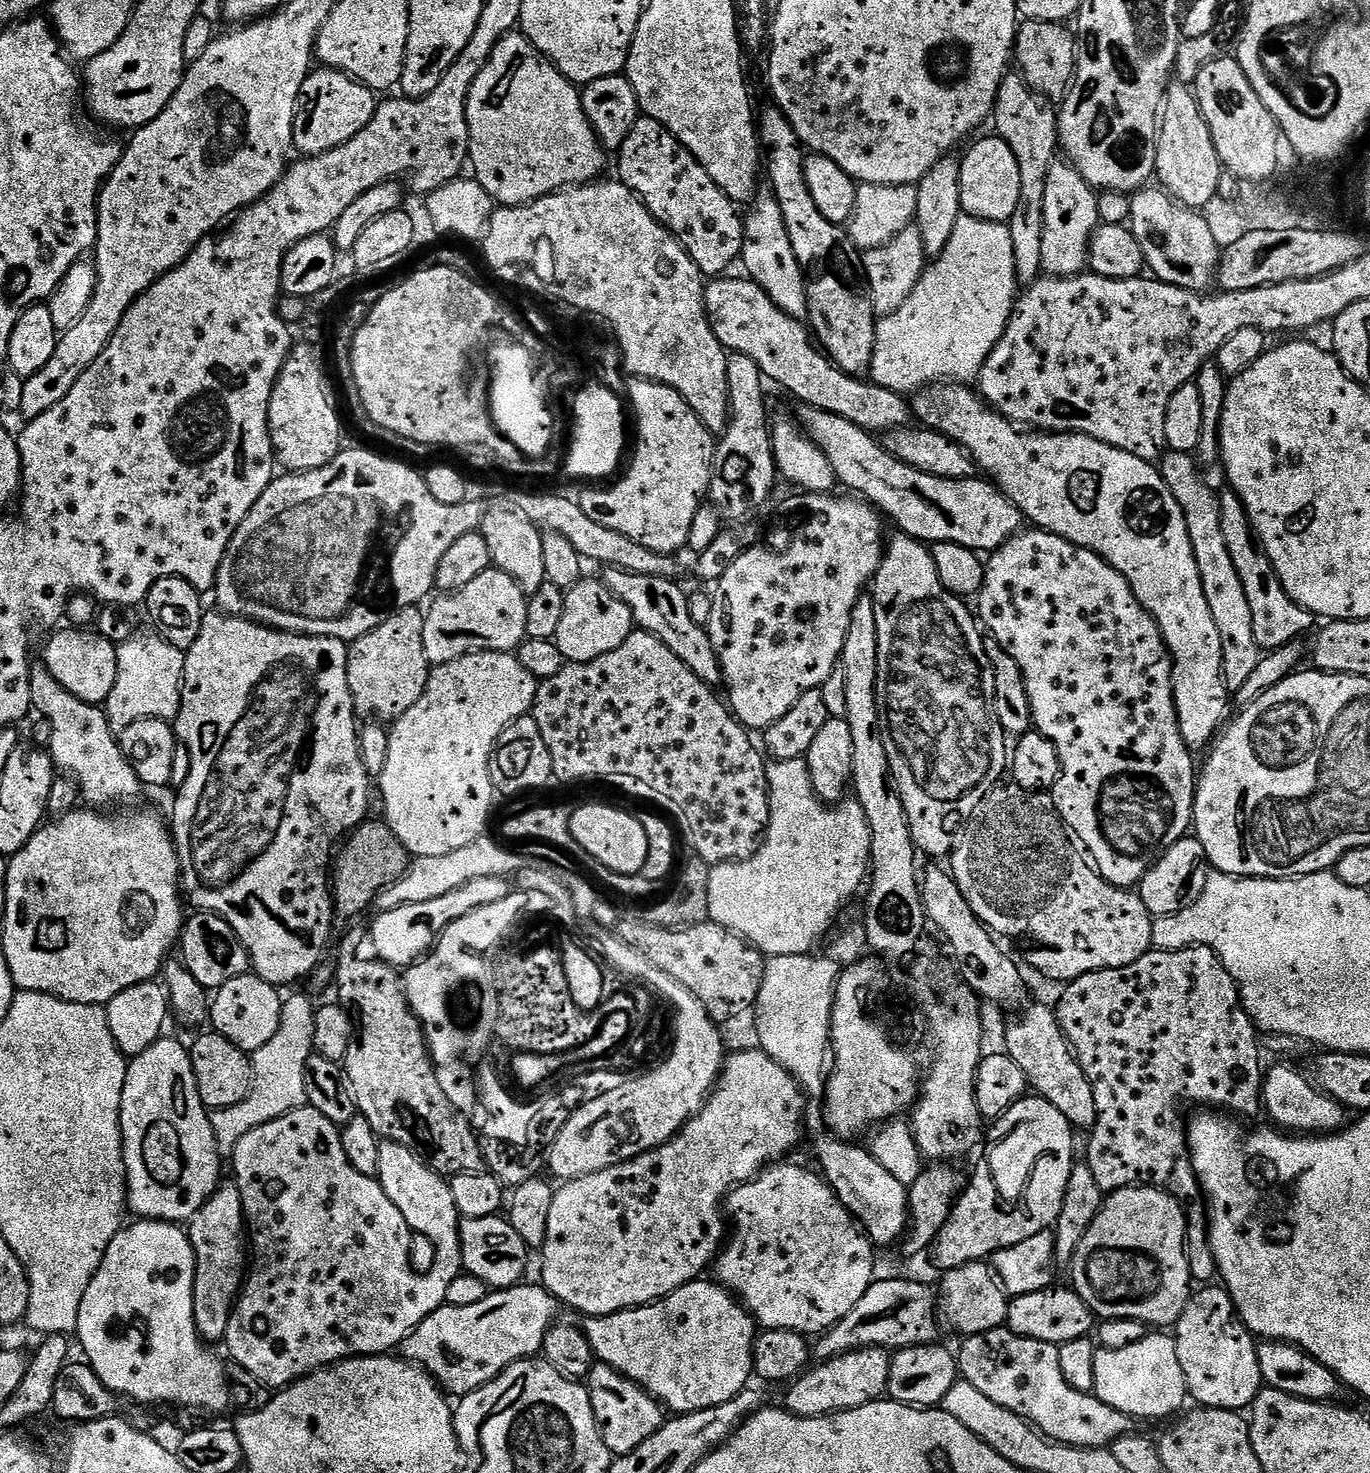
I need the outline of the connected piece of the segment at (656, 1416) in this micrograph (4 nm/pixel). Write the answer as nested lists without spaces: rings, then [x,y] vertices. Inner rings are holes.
[[[599,1362],[593,1364],[592,1372],[586,1378],[586,1387],[590,1394],[594,1418],[600,1427],[600,1437],[602,1442],[606,1442],[613,1457],[630,1454],[664,1424],[666,1419],[664,1405],[644,1388],[639,1388],[636,1383],[625,1378],[621,1372],[614,1371],[610,1366]]]

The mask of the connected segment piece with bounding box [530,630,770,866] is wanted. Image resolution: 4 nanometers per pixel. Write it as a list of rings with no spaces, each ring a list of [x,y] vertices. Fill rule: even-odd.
[[[633,630],[633,632],[632,632],[632,633],[630,633],[630,635],[629,635],[629,636],[628,636],[628,637],[627,637],[627,638],[626,638],[626,642],[622,642],[622,646],[618,646],[618,650],[610,650],[610,654],[602,654],[602,658],[594,658],[594,659],[593,659],[593,660],[591,660],[591,661],[590,661],[590,662],[582,662],[582,663],[581,663],[581,664],[573,664],[573,663],[571,663],[571,662],[568,662],[568,663],[565,663],[565,665],[564,665],[564,668],[563,668],[563,669],[562,669],[562,670],[558,670],[558,674],[554,674],[554,678],[550,678],[550,679],[549,679],[549,680],[542,680],[542,681],[539,681],[539,683],[537,683],[537,686],[536,686],[536,697],[535,697],[535,698],[534,698],[534,702],[533,702],[533,703],[532,703],[532,711],[531,711],[531,713],[530,713],[530,714],[531,714],[531,716],[532,716],[532,717],[533,717],[533,718],[534,718],[534,722],[538,722],[538,730],[542,730],[542,738],[543,738],[543,740],[545,740],[545,742],[546,742],[546,750],[550,750],[550,762],[551,762],[551,763],[552,763],[552,774],[553,774],[553,777],[555,777],[555,779],[556,779],[556,780],[557,780],[557,781],[558,781],[558,780],[559,780],[559,779],[560,779],[560,780],[565,780],[565,782],[566,782],[566,783],[568,783],[568,784],[572,784],[572,783],[574,783],[574,782],[575,782],[575,780],[604,780],[604,779],[606,779],[606,778],[607,778],[607,776],[616,776],[616,777],[614,777],[614,778],[613,778],[613,780],[612,780],[612,784],[613,784],[613,786],[614,786],[614,787],[616,787],[616,788],[621,788],[621,790],[622,790],[622,791],[624,791],[624,792],[629,792],[629,794],[630,794],[630,795],[632,795],[632,796],[637,796],[637,798],[638,798],[638,799],[640,799],[640,800],[649,800],[649,802],[650,802],[650,803],[652,803],[652,804],[657,804],[657,806],[656,806],[656,805],[652,805],[652,806],[655,806],[655,807],[656,807],[656,808],[657,808],[657,809],[660,809],[660,808],[665,808],[665,810],[664,810],[664,809],[660,809],[660,810],[663,810],[663,811],[664,811],[664,812],[665,812],[665,813],[667,813],[667,815],[668,815],[668,816],[669,816],[669,817],[671,817],[671,819],[672,819],[672,820],[673,820],[673,821],[675,821],[675,823],[676,823],[676,824],[677,824],[677,825],[678,825],[678,828],[679,828],[679,824],[678,824],[678,823],[680,823],[680,828],[681,828],[681,829],[680,829],[680,828],[679,828],[679,831],[680,831],[680,832],[681,832],[681,833],[682,833],[682,836],[683,836],[683,832],[682,832],[682,831],[684,831],[684,836],[685,836],[685,838],[686,838],[686,839],[688,839],[688,844],[689,844],[689,846],[690,846],[690,847],[692,847],[692,848],[693,848],[693,850],[694,850],[694,851],[696,851],[696,852],[693,852],[693,853],[695,853],[695,855],[696,855],[696,856],[697,856],[697,857],[699,857],[699,859],[701,859],[701,860],[705,860],[705,861],[706,861],[706,862],[707,862],[707,863],[708,863],[708,865],[709,865],[709,866],[711,866],[711,865],[713,865],[713,864],[730,864],[730,863],[732,863],[732,861],[733,861],[733,860],[745,860],[745,859],[746,859],[746,858],[750,858],[750,857],[751,857],[751,856],[753,856],[753,854],[754,854],[754,853],[755,853],[755,852],[757,852],[757,851],[758,851],[758,849],[760,849],[760,842],[761,842],[761,840],[763,840],[763,838],[764,838],[764,834],[765,834],[765,832],[767,832],[767,831],[768,831],[768,823],[769,823],[769,822],[770,822],[770,798],[769,798],[769,797],[768,797],[768,764],[767,764],[767,763],[766,763],[766,756],[765,756],[765,753],[764,753],[764,752],[763,752],[763,751],[761,751],[761,749],[760,749],[760,748],[759,748],[759,747],[758,747],[758,744],[757,744],[757,741],[756,741],[756,744],[755,744],[755,742],[754,742],[754,741],[752,741],[752,740],[751,740],[751,738],[750,738],[750,737],[748,737],[748,736],[751,736],[751,735],[750,735],[750,732],[749,732],[749,729],[747,729],[747,728],[745,728],[745,727],[744,727],[744,725],[743,725],[743,724],[741,724],[741,723],[740,723],[740,721],[739,721],[739,720],[737,720],[737,719],[736,719],[736,717],[735,717],[735,715],[733,715],[733,713],[732,713],[732,712],[731,712],[731,711],[730,711],[730,709],[729,709],[729,707],[728,707],[728,705],[727,705],[727,703],[725,703],[725,701],[724,701],[724,700],[723,700],[723,699],[720,699],[720,700],[715,700],[715,698],[714,698],[714,697],[712,697],[712,692],[713,692],[713,689],[712,689],[712,688],[711,688],[711,687],[710,687],[710,685],[709,685],[709,684],[707,684],[707,683],[706,683],[706,682],[702,682],[702,678],[698,678],[698,674],[694,674],[694,670],[690,670],[690,666],[686,666],[686,662],[682,662],[682,658],[678,658],[678,654],[674,654],[674,650],[670,650],[670,646],[666,646],[666,645],[665,645],[665,644],[663,644],[663,642],[662,642],[662,641],[660,641],[660,639],[658,639],[658,637],[656,637],[656,635],[655,635],[655,634],[654,634],[654,633],[652,633],[652,632],[645,632],[645,631],[643,631],[643,630]]]

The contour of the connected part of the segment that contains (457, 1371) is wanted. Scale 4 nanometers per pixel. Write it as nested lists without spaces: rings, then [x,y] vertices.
[[[521,1282],[515,1288],[501,1288],[489,1291],[482,1302],[474,1302],[474,1306],[450,1306],[434,1310],[420,1325],[409,1331],[402,1345],[403,1359],[420,1365],[424,1371],[436,1379],[449,1397],[468,1396],[474,1390],[486,1386],[490,1381],[498,1379],[512,1364],[520,1360],[531,1360],[544,1347],[546,1334],[557,1323],[556,1308],[558,1301],[547,1288],[539,1283]]]

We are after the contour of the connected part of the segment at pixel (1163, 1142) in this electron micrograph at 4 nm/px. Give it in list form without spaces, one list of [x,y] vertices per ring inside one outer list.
[[[1194,944],[1190,948],[1180,948],[1177,952],[1161,952],[1149,950],[1138,962],[1130,962],[1130,966],[1107,968],[1090,974],[1082,974],[1082,978],[1067,981],[1063,985],[1064,993],[1060,1001],[1054,1004],[1054,1011],[1062,1030],[1066,1034],[1068,1044],[1076,1055],[1077,1062],[1082,1066],[1090,1086],[1094,1090],[1094,1106],[1098,1106],[1096,1125],[1090,1129],[1092,1136],[1088,1140],[1088,1156],[1086,1162],[1094,1173],[1094,1182],[1106,1194],[1116,1192],[1120,1188],[1135,1188],[1147,1186],[1162,1188],[1172,1197],[1181,1202],[1200,1200],[1202,1193],[1200,1183],[1196,1180],[1196,1171],[1192,1165],[1192,1154],[1188,1150],[1188,1129],[1185,1117],[1180,1117],[1180,1100],[1193,1100],[1196,1106],[1207,1106],[1212,1110],[1227,1110],[1233,1117],[1261,1115],[1262,1097],[1264,1094],[1265,1065],[1260,1065],[1261,1033],[1246,1014],[1244,1005],[1240,1002],[1240,992],[1236,988],[1234,978],[1226,970],[1226,966],[1218,958],[1213,948]]]

